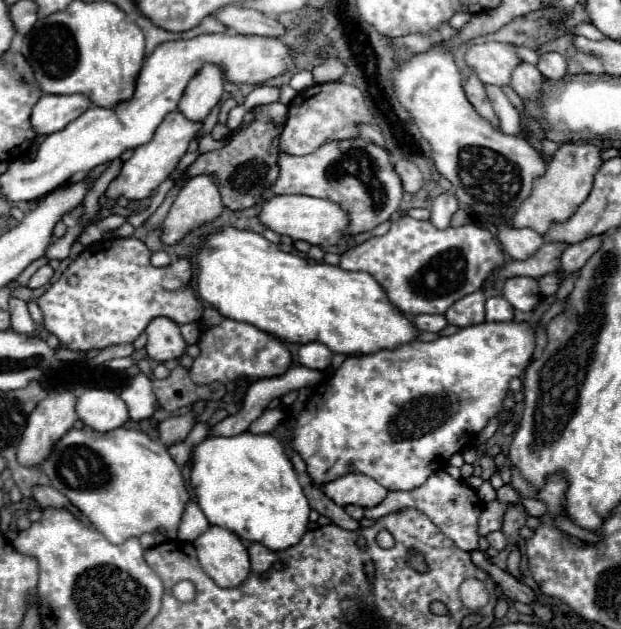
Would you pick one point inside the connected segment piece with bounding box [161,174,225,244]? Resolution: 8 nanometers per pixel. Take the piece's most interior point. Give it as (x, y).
(199, 202)

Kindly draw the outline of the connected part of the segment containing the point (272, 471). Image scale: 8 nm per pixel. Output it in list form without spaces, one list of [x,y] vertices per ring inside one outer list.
[[[243,432],[231,438],[205,438],[193,450],[189,482],[209,524],[229,528],[241,540],[261,542],[269,550],[287,550],[307,532],[309,502],[283,444],[271,434]]]

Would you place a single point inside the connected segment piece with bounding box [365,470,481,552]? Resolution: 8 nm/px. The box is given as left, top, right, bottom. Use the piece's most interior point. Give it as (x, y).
(453, 506)

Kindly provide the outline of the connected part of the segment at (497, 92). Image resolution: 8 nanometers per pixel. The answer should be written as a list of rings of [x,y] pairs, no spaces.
[[[485,86],[485,92],[493,104],[493,110],[497,112],[499,120],[501,120],[501,132],[509,134],[509,136],[517,136],[521,132],[519,126],[519,112],[513,108],[513,104],[507,100],[507,96],[503,94],[503,90],[499,86]]]

